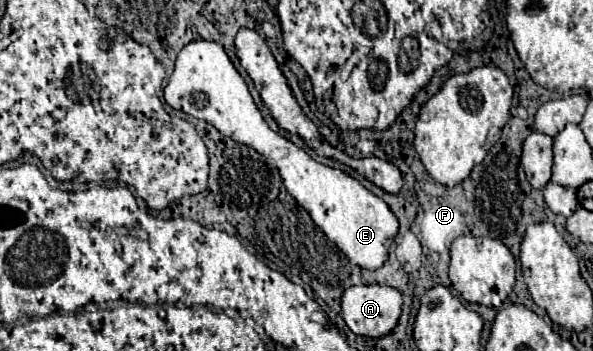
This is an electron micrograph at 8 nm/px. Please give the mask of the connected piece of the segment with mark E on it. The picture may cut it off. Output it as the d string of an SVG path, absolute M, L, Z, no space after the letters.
M202 39L188 43L176 57L176 69L164 89L164 99L170 107L208 121L222 135L250 145L260 155L270 157L276 163L288 193L310 213L312 221L354 265L362 269L378 269L388 259L388 247L398 233L398 219L390 207L346 171L314 161L304 149L272 131L222 43Z

